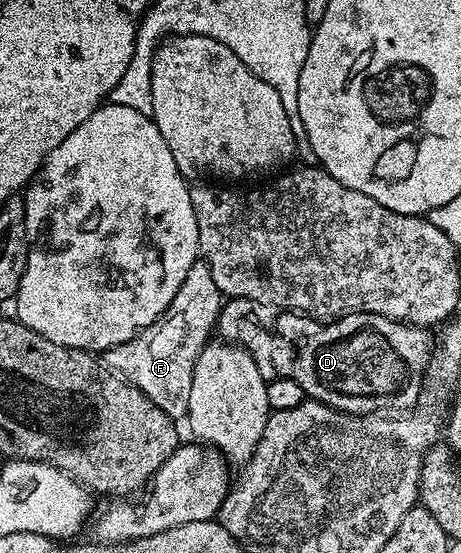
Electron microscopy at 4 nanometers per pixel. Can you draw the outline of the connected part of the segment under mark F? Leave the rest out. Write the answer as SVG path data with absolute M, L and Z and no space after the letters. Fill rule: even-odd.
M203 261L193 263L164 313L151 325L139 331L134 339L128 339L126 343L116 343L114 347L108 348L103 355L104 366L126 379L132 387L138 387L148 399L155 401L155 405L159 405L159 409L163 409L163 413L167 413L170 419L184 420L189 409L191 377L195 371L197 354L202 349L205 341L203 339L209 335L209 326L212 328L217 322L217 316L221 314L222 302L221 290L215 285L215 277L211 277L209 266Z

